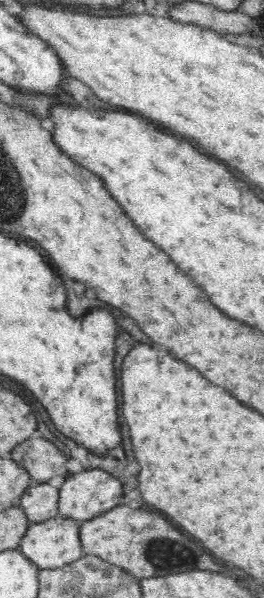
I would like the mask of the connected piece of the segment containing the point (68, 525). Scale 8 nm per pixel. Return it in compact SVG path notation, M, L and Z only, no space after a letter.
M57 515L44 522L31 523L20 539L19 551L38 569L63 567L84 556L76 519Z

